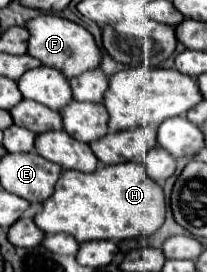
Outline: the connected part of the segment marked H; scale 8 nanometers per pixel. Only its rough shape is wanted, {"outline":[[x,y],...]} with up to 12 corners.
{"outline":[[140,162],[64,170],[34,222],[78,242],[152,236],[162,188]]}

